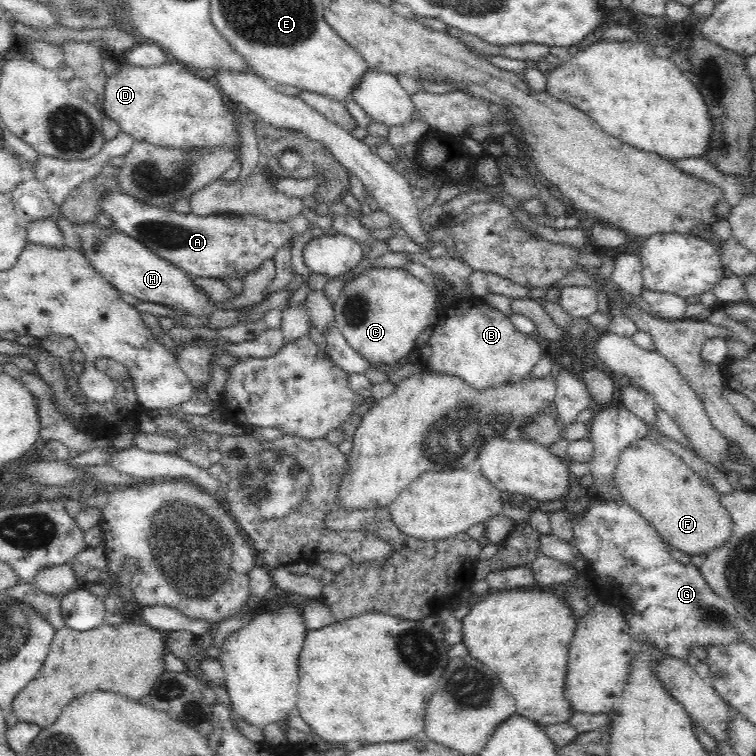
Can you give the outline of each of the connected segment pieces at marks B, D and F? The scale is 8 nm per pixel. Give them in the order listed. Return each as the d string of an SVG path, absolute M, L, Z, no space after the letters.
M472 296L454 300L439 314L432 334L418 350L423 370L460 377L468 387L480 392L498 385L519 383L532 372L542 349L536 338L516 330L509 315Z
M174 60L174 62L149 67L122 65L117 68L114 76L107 78L104 94L101 107L105 116L114 120L121 132L132 136L135 142L154 144L158 148L181 150L191 154L204 154L204 152L212 154L218 150L239 152L237 114L224 105L222 94L216 84L192 74L180 62Z
M651 437L632 441L618 456L613 478L624 502L643 516L663 540L688 555L706 554L728 540L732 517L708 481Z

